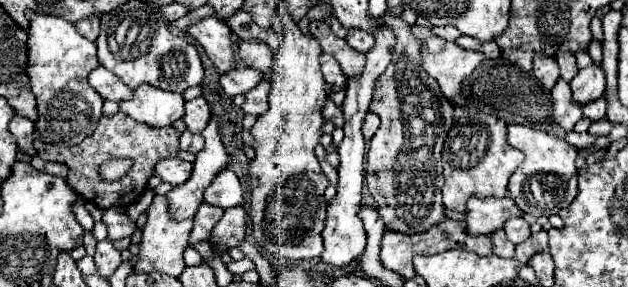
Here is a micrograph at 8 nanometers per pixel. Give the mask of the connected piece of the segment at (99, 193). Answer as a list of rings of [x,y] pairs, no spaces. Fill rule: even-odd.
[[[117,112],[115,116],[101,116],[97,122],[97,128],[91,136],[87,136],[83,142],[75,144],[75,146],[53,146],[53,144],[45,144],[41,138],[35,138],[35,150],[37,156],[41,156],[43,160],[55,160],[55,162],[65,162],[69,168],[69,174],[65,178],[67,186],[81,194],[83,198],[87,198],[89,202],[95,202],[95,206],[99,208],[123,208],[129,206],[133,202],[137,202],[145,188],[149,178],[155,174],[155,164],[163,158],[171,158],[177,156],[179,152],[179,132],[173,126],[165,126],[165,128],[155,128],[155,126],[147,126],[141,124],[133,118],[129,118],[123,112]],[[109,156],[119,156],[119,158],[133,158],[133,168],[131,172],[111,184],[105,184],[99,180],[95,168],[109,160]]]

